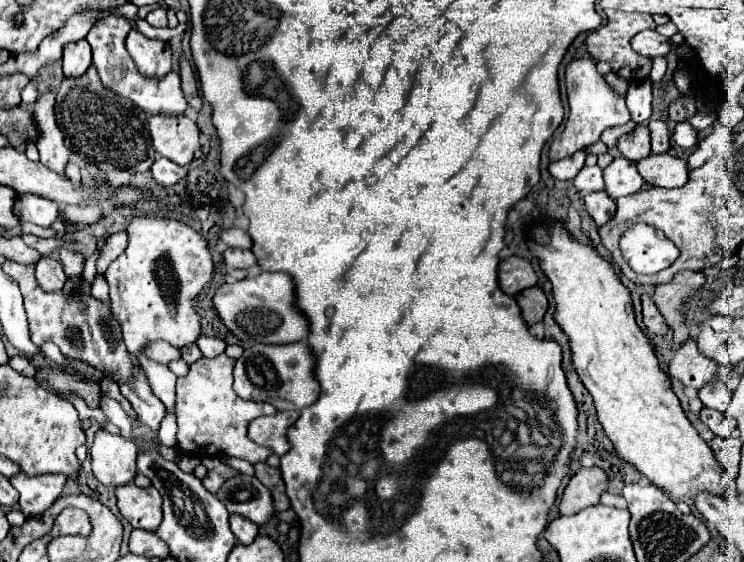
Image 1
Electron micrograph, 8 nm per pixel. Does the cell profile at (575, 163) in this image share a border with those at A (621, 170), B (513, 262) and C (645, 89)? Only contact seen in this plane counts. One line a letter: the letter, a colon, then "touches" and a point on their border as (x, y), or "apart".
A: apart
B: apart
C: apart

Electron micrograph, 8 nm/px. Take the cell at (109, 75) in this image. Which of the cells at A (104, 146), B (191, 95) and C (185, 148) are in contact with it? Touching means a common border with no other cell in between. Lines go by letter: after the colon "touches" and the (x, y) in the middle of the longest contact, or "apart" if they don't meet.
A: touches (115, 93)
B: touches (182, 90)
C: touches (165, 114)

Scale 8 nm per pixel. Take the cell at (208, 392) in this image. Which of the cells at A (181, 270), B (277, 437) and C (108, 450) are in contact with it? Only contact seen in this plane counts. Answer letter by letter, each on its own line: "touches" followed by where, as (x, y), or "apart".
A: touches (174, 394)
B: touches (253, 440)
C: apart

